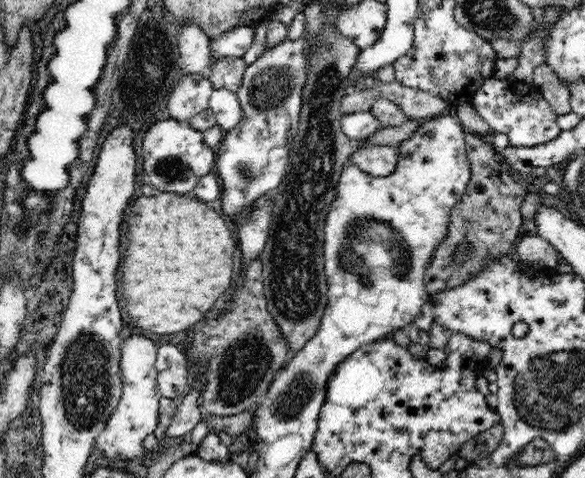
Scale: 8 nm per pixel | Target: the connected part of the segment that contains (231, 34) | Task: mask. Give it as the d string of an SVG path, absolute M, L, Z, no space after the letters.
M240 26L226 31L218 39L210 41L210 57L213 61L226 56L242 58L254 41L254 28Z

